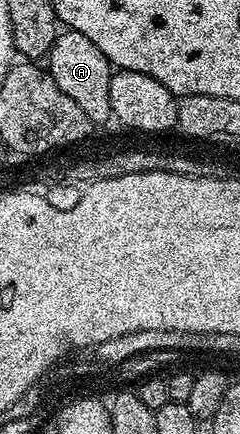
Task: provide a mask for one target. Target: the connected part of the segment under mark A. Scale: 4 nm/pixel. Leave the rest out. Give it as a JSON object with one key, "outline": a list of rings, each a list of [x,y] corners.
{"outline":[[[60,31],[45,56],[45,67],[51,73],[53,82],[57,82],[57,86],[61,86],[61,90],[65,90],[65,94],[69,94],[77,106],[81,106],[85,118],[89,118],[92,125],[99,126],[112,119],[109,82],[113,65],[105,58],[105,54],[101,54],[101,50],[97,50],[97,46],[93,46],[93,42],[89,42],[89,38],[85,38],[85,34]]]}

